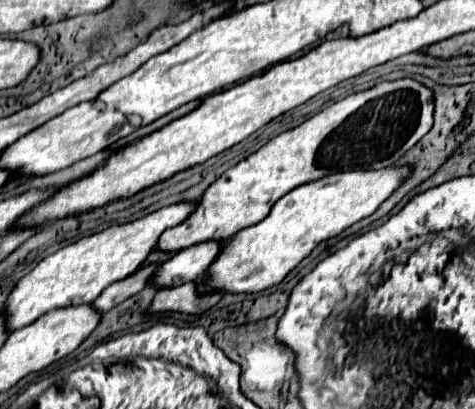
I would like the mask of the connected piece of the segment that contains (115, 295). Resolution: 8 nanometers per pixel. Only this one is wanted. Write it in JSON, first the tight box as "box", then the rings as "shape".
{"box":[91,266,157,314],"shape":[[[147,266],[147,268],[143,268],[143,270],[133,272],[131,276],[123,278],[123,280],[119,280],[119,282],[111,284],[109,288],[105,288],[105,290],[99,294],[99,298],[97,298],[91,306],[93,306],[99,314],[109,312],[113,306],[121,304],[123,300],[127,300],[127,298],[133,296],[135,292],[141,292],[141,290],[147,286],[147,280],[153,276],[153,270],[155,270],[155,268],[157,268],[157,266]]]}

